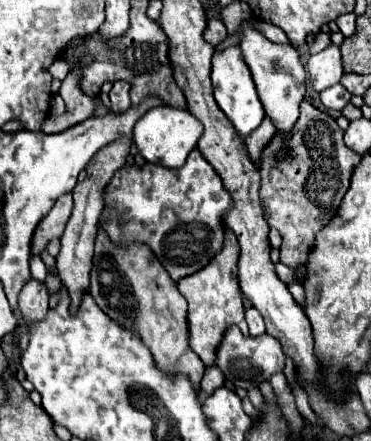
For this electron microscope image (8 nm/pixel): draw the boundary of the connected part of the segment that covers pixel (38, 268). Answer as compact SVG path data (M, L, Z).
M30 258L30 272L32 272L32 278L38 282L44 282L46 274L48 274L48 270L40 258Z

